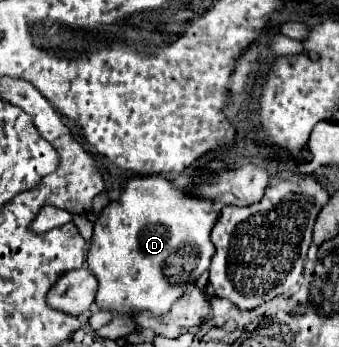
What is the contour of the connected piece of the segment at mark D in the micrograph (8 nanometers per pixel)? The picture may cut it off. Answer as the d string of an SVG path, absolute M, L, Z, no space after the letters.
M134 176L134 178L130 178L130 180L126 182L120 198L118 198L116 202L110 202L110 204L102 210L98 222L94 224L94 234L92 234L92 242L90 242L90 250L88 250L88 258L86 258L86 260L88 260L90 270L92 270L92 272L96 274L96 278L98 278L98 300L96 300L98 308L112 310L112 312L120 312L120 314L130 314L130 316L134 316L134 314L138 314L138 312L144 312L144 310L148 310L148 312L152 312L152 314L164 314L164 312L168 312L170 306L184 294L184 290L186 290L186 286L188 286L188 278L192 278L194 274L196 274L196 278L198 278L204 270L208 270L210 260L212 260L212 256L214 256L214 244L212 244L212 240L210 240L210 230L212 230L212 226L216 224L216 220L218 220L218 212L212 208L212 200L194 196L194 194L190 194L190 192L184 192L182 188L174 188L172 182L170 182L166 176Z

